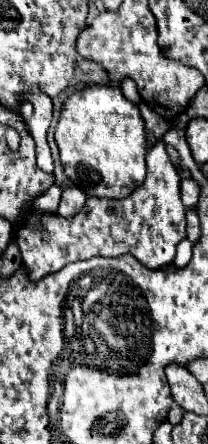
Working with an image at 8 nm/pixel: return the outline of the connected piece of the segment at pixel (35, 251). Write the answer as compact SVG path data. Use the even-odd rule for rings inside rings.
M162 142L148 150L146 168L144 184L122 200L90 196L84 208L72 218L42 214L36 210L26 212L22 226L16 230L16 244L20 248L28 280L38 282L44 276L62 270L70 262L94 256L116 258L132 254L140 264L154 270L172 264L178 242L186 238L186 208L180 200L180 176Z

